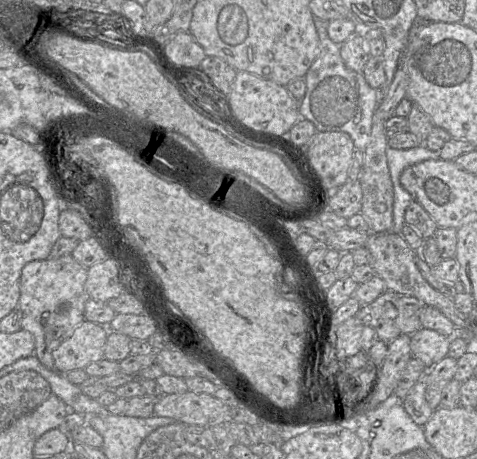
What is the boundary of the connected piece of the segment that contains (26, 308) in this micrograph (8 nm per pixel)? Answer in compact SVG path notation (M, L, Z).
M71 254L63 255L57 259L31 261L22 269L18 301L18 308L22 312L21 326L22 329L29 331L34 336L34 354L50 370L55 370L53 351L85 320L85 304L90 299L86 291L87 276L88 268L80 265Z

